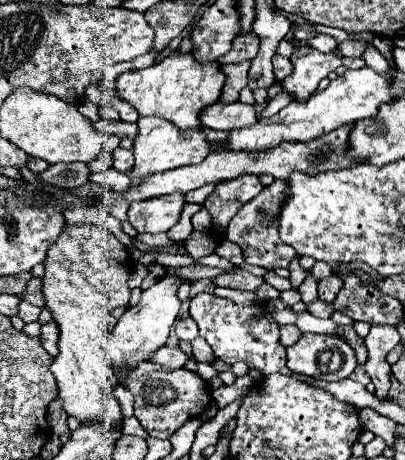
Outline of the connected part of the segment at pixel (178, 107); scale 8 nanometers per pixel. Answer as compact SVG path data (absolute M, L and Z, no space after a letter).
M179 50L169 52L161 62L143 68L143 70L129 70L117 76L117 92L119 96L129 102L141 116L161 116L171 120L179 130L189 130L199 126L199 112L205 106L211 106L221 96L221 86L225 76L221 74L219 62L197 62L191 52L181 54Z

